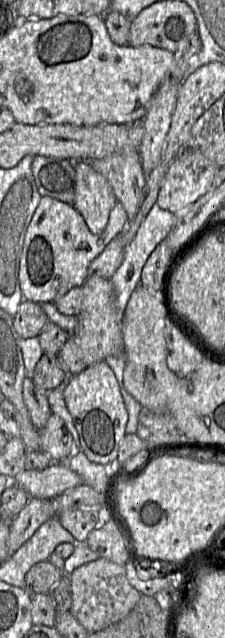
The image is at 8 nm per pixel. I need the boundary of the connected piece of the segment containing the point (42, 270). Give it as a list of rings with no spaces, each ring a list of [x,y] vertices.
[[[43,196],[26,230],[20,257],[18,278],[23,299],[37,303],[55,302],[74,287],[82,286],[88,278],[88,268],[105,247],[119,236],[127,225],[127,213],[120,202],[116,202],[110,212],[108,223],[100,234],[90,231],[82,215],[67,203]]]

